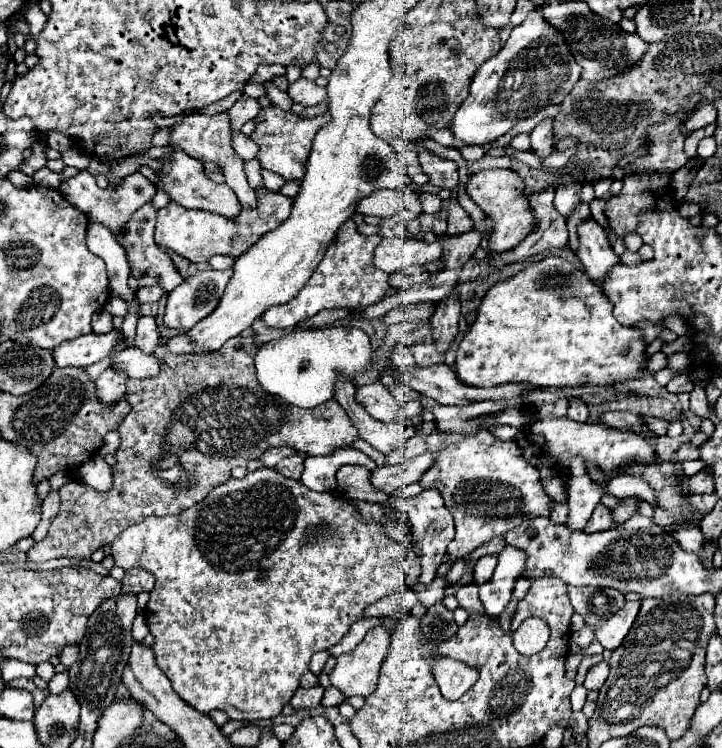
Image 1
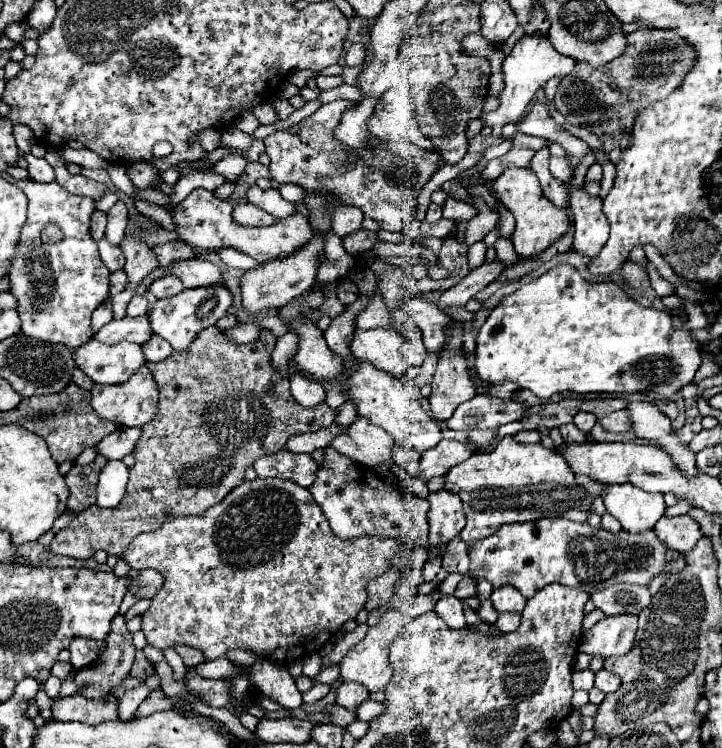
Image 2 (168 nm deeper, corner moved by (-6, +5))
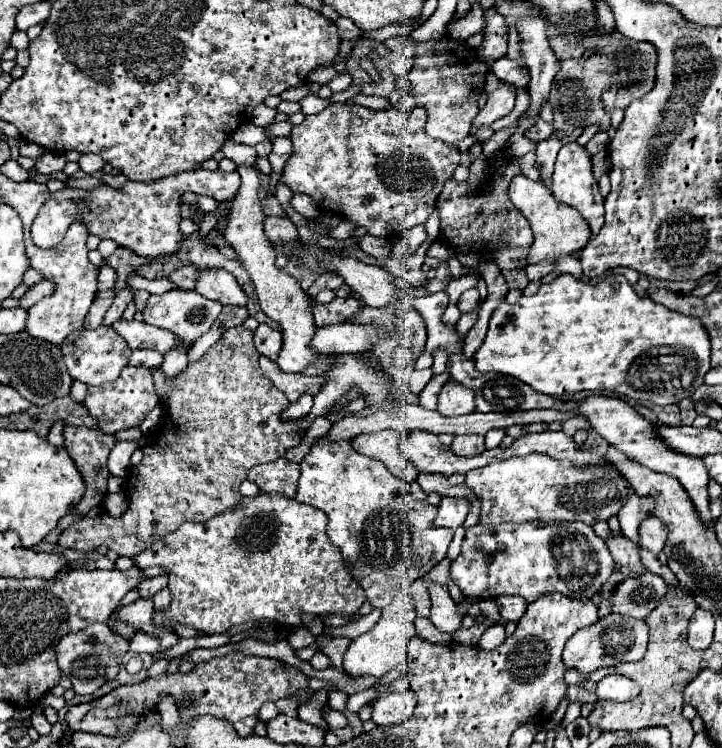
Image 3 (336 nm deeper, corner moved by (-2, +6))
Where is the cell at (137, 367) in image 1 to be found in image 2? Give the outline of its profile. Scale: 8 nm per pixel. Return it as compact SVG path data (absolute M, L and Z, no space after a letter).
M92 337L74 349L74 363L94 383L116 385L128 381L130 375L144 365L144 357L140 353L140 345L136 343L122 341L106 345Z

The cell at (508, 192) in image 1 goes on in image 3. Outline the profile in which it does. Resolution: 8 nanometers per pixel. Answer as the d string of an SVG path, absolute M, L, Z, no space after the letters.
M520 174L510 182L508 198L524 214L524 218L528 220L528 224L532 226L532 232L534 232L534 242L532 242L532 246L528 250L528 258L526 258L528 264L536 264L542 260L554 260L554 258L578 252L586 246L586 242L592 236L584 218L572 206L556 202L550 188L546 188L542 182L530 180Z

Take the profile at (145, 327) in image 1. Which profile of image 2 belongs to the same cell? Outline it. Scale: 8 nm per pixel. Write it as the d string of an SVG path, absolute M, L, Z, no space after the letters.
M152 335L152 339L148 343L144 343L142 351L144 351L146 363L158 363L172 355L172 347L168 347L168 341L160 339L158 335Z

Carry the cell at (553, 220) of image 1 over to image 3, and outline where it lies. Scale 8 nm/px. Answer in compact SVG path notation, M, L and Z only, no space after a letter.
M556 138L542 140L542 142L538 142L538 146L536 146L536 164L538 164L538 170L540 170L542 182L544 182L546 186L550 184L552 168L554 168L556 154L558 154L560 146L562 146L562 142L560 142L560 140L556 140Z

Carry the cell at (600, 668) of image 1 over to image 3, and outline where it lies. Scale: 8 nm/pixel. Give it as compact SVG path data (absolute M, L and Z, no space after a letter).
M610 674L596 682L596 696L600 700L612 700L612 702L626 702L638 694L638 686L620 674Z

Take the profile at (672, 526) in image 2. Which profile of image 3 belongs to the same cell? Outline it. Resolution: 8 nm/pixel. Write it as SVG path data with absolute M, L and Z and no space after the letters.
M650 516L640 524L640 546L648 548L654 554L660 554L664 550L664 534L668 534L664 530L664 522Z

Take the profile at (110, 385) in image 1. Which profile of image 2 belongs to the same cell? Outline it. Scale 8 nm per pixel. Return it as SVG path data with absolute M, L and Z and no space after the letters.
M146 365L132 375L126 383L120 383L116 387L92 385L90 395L92 395L90 403L92 403L94 411L102 419L112 421L122 427L142 427L146 423L150 423L158 413L158 385Z

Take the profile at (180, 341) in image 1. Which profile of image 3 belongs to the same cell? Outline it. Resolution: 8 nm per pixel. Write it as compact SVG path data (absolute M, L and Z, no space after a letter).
M260 324L252 334L254 334L252 336L254 346L258 348L258 352L276 360L278 354L280 354L280 348L282 348L282 334L278 330L272 330L266 324Z

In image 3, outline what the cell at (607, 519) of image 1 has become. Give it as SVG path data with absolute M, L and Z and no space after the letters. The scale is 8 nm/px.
M610 532L606 544L608 544L608 548L610 548L612 558L614 558L616 564L618 564L618 574L612 574L602 587L600 592L602 604L600 604L598 611L599 618L603 618L606 614L611 613L608 596L610 596L610 592L612 592L622 580L628 578L628 576L640 576L640 574L646 572L644 566L642 566L642 562L640 562L638 548L636 548L628 538L624 538L622 534Z

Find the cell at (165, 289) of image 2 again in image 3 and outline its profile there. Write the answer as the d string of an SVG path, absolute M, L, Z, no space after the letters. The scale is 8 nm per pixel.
M182 266L178 270L174 270L172 274L168 274L168 280L182 290L192 290L194 288L194 278L196 278L196 266Z

